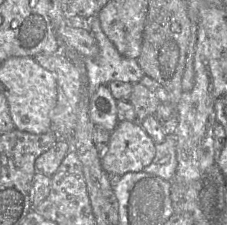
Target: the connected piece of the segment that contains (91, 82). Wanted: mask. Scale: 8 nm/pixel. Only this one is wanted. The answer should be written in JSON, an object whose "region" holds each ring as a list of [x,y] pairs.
{"region":[[[97,16],[90,19],[91,35],[95,38],[99,53],[95,58],[84,58],[86,89],[90,97],[101,85],[113,81],[140,83],[145,76],[136,59],[120,55],[114,44],[104,34]]]}

